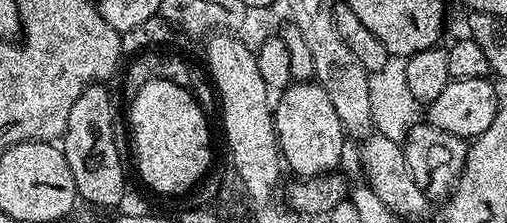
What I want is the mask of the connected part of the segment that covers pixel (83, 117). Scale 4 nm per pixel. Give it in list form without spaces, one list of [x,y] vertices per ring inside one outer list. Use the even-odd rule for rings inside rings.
[[[91,84],[80,92],[80,100],[68,112],[66,131],[62,133],[62,154],[72,168],[79,199],[94,206],[114,206],[126,194],[126,174],[122,171],[122,154],[118,151],[118,138],[114,135],[114,102],[107,87]]]

